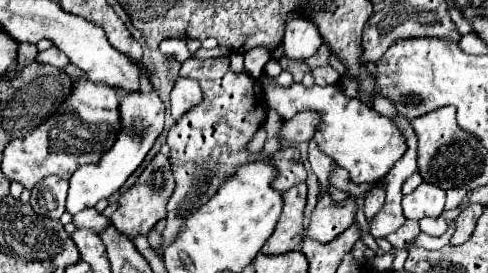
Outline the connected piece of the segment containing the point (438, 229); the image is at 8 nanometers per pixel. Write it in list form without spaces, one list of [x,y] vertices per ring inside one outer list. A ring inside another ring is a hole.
[[[443,216],[441,218],[421,218],[419,226],[421,226],[421,232],[429,236],[441,236],[447,230],[447,222]]]

